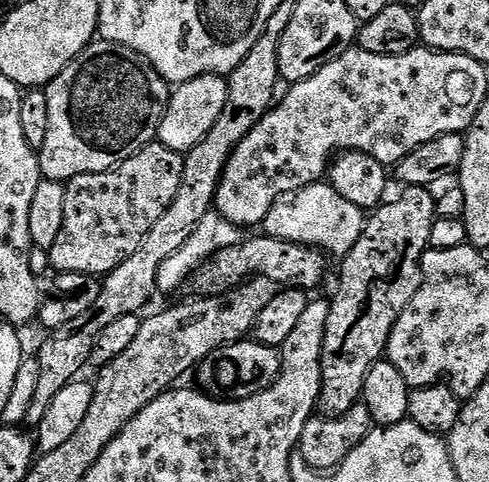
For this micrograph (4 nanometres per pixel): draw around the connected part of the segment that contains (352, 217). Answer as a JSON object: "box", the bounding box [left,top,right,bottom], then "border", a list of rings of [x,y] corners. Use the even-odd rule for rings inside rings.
{"box":[261,181,367,260],"border":[[[320,181],[281,198],[268,212],[261,229],[271,238],[314,246],[323,254],[327,256],[335,254],[335,259],[341,260],[348,252],[352,252],[356,240],[360,240],[362,231],[366,229],[367,221],[367,215],[360,207],[351,204],[349,200],[344,200],[344,196],[336,192],[336,188],[332,188],[325,181]]]}

